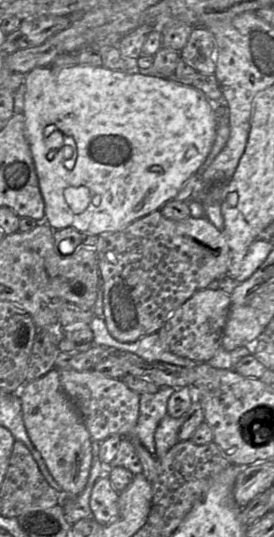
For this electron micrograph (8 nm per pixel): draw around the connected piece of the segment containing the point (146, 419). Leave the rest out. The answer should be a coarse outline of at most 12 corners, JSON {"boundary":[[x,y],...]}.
{"boundary":[[177,389],[140,395],[135,434],[155,454],[154,435]]}

